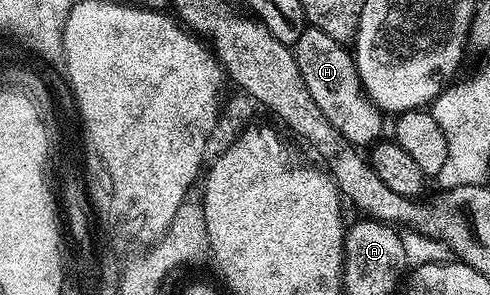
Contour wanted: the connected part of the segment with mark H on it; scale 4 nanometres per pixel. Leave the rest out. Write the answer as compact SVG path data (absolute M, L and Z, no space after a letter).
M308 28L295 41L293 53L305 80L305 88L309 88L309 96L317 100L317 108L325 112L325 120L329 120L329 124L333 124L333 128L337 128L337 132L341 132L341 136L345 136L345 140L354 146L374 147L384 137L385 115L361 91L352 51L344 43L333 40L333 36L325 36L325 32Z

